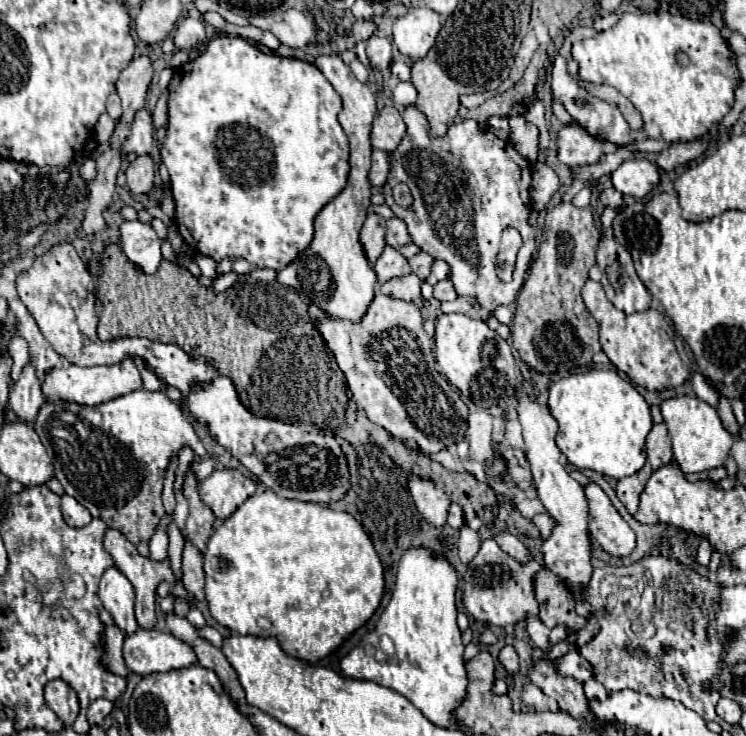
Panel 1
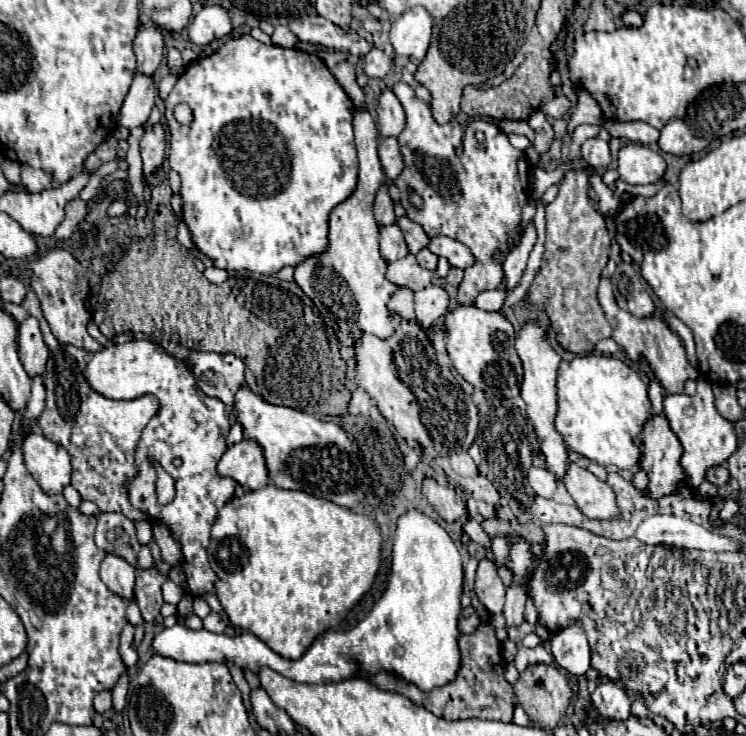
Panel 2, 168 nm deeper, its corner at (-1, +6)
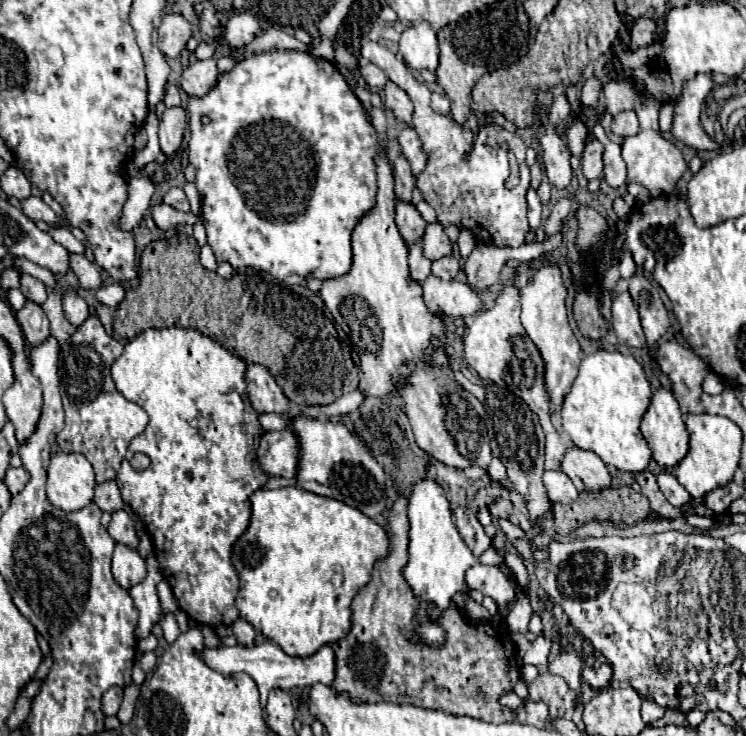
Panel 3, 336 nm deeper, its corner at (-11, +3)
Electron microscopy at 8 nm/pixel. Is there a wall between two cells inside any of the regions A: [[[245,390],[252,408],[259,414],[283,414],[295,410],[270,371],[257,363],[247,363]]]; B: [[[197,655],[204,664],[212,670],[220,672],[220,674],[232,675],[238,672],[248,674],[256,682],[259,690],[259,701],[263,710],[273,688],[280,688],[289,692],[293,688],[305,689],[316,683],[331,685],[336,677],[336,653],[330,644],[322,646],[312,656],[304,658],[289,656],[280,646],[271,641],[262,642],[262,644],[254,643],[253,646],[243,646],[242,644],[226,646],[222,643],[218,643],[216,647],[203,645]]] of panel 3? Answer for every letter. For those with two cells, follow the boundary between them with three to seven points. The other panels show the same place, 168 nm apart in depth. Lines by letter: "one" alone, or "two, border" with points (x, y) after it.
A: one
B: one

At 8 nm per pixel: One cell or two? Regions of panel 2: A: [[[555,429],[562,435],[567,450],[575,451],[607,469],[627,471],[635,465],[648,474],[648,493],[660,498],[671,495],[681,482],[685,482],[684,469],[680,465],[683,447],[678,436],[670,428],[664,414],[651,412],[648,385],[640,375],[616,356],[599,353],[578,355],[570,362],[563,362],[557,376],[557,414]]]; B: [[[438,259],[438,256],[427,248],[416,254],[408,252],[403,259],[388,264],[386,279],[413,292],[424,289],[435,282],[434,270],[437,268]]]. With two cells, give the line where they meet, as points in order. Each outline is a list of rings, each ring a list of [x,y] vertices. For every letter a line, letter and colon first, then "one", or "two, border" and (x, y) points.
A: two, border (651, 412), (641, 426), (639, 433), (639, 464)
B: two, border (415, 254), (416, 261), (422, 267), (428, 268), (433, 272)

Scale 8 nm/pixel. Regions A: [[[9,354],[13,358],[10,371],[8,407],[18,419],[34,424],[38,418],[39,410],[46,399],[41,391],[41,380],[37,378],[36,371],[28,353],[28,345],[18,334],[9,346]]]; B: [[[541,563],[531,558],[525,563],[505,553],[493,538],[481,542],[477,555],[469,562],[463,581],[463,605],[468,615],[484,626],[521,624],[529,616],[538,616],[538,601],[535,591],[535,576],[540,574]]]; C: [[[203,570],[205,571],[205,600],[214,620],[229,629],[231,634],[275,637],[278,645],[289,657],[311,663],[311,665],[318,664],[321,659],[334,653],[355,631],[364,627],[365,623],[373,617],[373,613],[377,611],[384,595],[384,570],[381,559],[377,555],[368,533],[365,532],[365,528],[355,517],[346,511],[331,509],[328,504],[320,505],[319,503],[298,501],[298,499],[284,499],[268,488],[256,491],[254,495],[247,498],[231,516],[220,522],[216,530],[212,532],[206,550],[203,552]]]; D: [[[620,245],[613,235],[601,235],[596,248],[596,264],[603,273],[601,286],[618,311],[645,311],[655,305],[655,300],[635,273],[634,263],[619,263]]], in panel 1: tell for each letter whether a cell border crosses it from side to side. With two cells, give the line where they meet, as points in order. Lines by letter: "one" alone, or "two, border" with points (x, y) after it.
A: two, border (29, 364), (22, 370), (11, 390)
B: one
C: one
D: one

